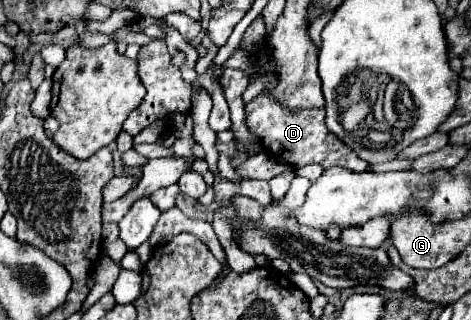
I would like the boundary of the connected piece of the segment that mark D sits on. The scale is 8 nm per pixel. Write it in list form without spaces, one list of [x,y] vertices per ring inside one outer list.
[[[256,96],[246,104],[246,124],[260,138],[264,150],[272,154],[278,162],[284,162],[292,168],[306,166],[312,162],[328,166],[342,166],[354,172],[368,170],[368,164],[360,160],[344,142],[340,142],[324,124],[324,110],[282,110],[280,104],[272,98]]]

